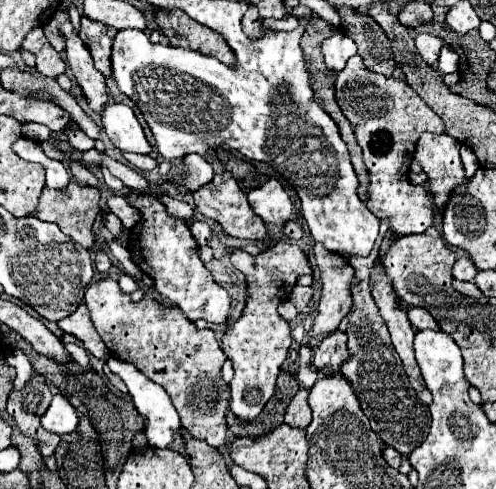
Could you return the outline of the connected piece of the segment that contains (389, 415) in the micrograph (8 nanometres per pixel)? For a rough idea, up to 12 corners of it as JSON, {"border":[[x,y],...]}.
{"border":[[368,257],[348,315],[342,375],[370,427],[402,455],[426,439],[430,409],[410,387],[370,291]]}

